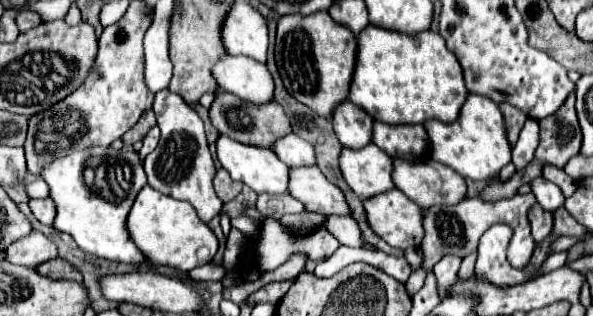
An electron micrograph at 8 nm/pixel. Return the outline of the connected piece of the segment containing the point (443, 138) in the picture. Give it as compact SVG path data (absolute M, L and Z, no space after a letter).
M468 94L460 118L456 122L428 122L428 156L456 170L464 178L488 180L510 162L510 144L506 138L506 126L496 102L480 94Z

